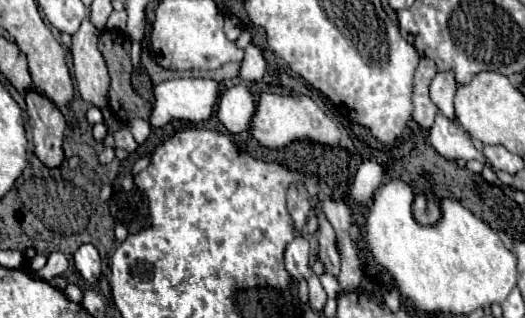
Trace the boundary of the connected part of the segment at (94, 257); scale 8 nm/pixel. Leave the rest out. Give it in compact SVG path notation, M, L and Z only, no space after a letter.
M86 243L82 245L76 253L74 253L74 263L76 263L76 269L80 271L80 275L90 281L90 283L96 283L100 279L100 255L96 251L94 245Z

